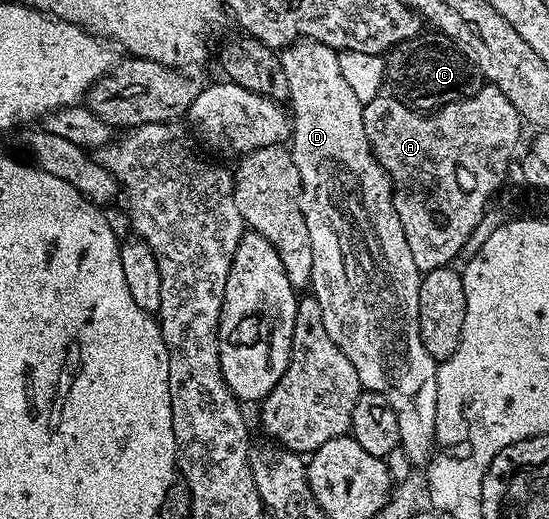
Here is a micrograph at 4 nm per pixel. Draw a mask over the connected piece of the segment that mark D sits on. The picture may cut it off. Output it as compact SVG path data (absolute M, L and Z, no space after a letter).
M298 39L292 45L286 45L279 53L289 88L287 105L291 110L292 120L291 152L295 166L299 169L299 178L302 180L300 199L302 218L306 221L307 233L310 235L313 264L311 267L311 295L319 303L319 311L323 311L323 327L327 327L327 335L331 335L335 347L339 347L339 351L343 355L347 355L347 359L351 359L351 367L355 367L355 371L359 375L362 390L383 395L383 399L387 399L387 403L391 403L391 407L395 411L395 419L399 419L399 439L401 440L399 447L405 452L407 459L411 459L411 463L415 467L421 467L432 458L435 452L437 439L435 399L437 398L437 367L439 364L427 351L427 347L423 347L423 339L419 335L419 287L423 275L415 267L415 259L411 259L411 247L407 247L407 235L403 235L403 223L399 223L399 215L395 211L391 179L385 168L377 161L377 156L373 154L373 148L367 139L367 127L363 127L365 106L355 96L355 91L351 91L351 86L343 79L343 75L339 71L337 55L338 50L308 39Z

